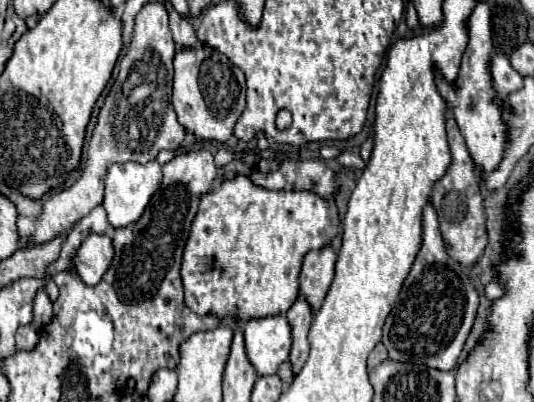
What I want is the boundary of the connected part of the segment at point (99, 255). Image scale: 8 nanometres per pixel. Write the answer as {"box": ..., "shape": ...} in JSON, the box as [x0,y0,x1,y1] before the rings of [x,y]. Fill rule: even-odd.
{"box":[72,235,114,285],"shape":[[[88,235],[82,241],[82,247],[74,253],[74,267],[72,271],[86,283],[96,285],[104,271],[110,267],[114,257],[112,239],[110,235]]]}

